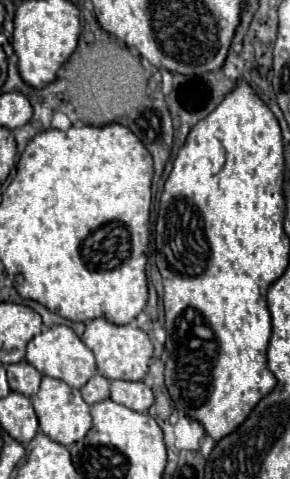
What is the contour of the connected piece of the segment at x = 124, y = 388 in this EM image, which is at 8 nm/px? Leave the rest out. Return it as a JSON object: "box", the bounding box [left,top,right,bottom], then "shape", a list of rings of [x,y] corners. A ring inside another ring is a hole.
{"box":[110,380,154,412],"shape":[[[114,380],[110,384],[110,398],[136,412],[146,412],[154,404],[154,394],[144,382]]]}

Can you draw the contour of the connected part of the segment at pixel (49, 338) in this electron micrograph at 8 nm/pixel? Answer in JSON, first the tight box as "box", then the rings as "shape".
{"box":[26,326,96,388],"shape":[[[52,326],[44,328],[38,336],[34,336],[28,342],[26,348],[26,360],[42,374],[52,376],[62,382],[66,382],[72,388],[82,388],[94,374],[96,374],[96,362],[92,350],[74,334],[68,326]]]}

